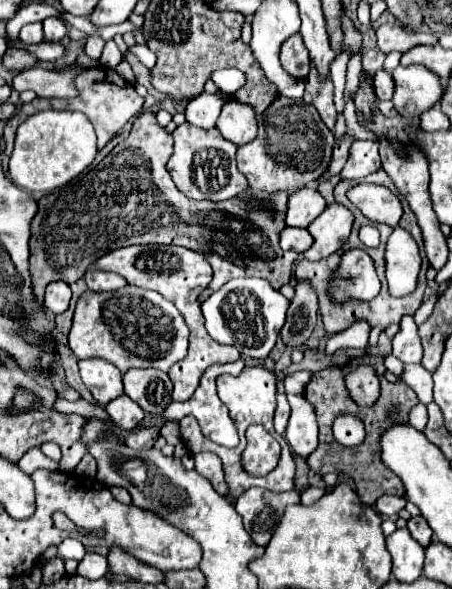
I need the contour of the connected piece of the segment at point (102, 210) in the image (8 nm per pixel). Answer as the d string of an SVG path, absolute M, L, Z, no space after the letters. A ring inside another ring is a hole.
M143 112L141 116L135 118L129 136L127 136L123 142L119 142L119 144L117 144L117 146L115 146L115 148L113 148L93 170L87 170L85 174L77 176L75 180L71 180L71 182L65 184L63 188L57 188L55 192L43 196L43 198L37 202L37 204L39 204L39 210L37 210L35 218L31 220L31 244L29 244L29 248L31 248L29 264L31 264L31 280L33 280L33 296L35 296L35 300L43 302L43 292L45 292L45 286L47 286L49 282L53 282L53 280L63 280L63 282L69 282L69 284L71 284L71 282L83 278L85 270L87 270L97 258L101 258L103 254L107 254L107 252L111 252L111 250L117 250L117 248L123 248L123 246L131 246L131 244L175 244L175 246L191 248L191 250L197 250L197 252L203 252L205 256L209 256L207 262L209 262L211 268L213 268L213 282L211 282L211 284L207 286L207 290L199 296L199 302L203 302L207 296L211 296L211 292L219 290L219 288L221 288L225 282L229 282L231 278L239 278L239 276L259 276L259 278L265 278L265 280L271 282L271 286L273 286L275 290L279 290L281 286L285 286L285 284L291 280L293 266L295 266L295 262L297 262L297 254L295 254L295 252L283 252L283 250L279 248L279 234L281 234L281 230L285 228L285 222L283 222L283 220L285 220L285 210L287 210L287 192L271 194L271 196L267 196L265 202L255 204L255 206L249 206L249 204L245 204L245 202L239 200L239 198L231 198L231 200L225 200L225 202L197 202L197 200L191 200L191 198L183 196L183 192L179 192L179 188L175 188L175 184L173 184L173 180L171 180L171 176L169 176L169 172L167 172L167 160L169 160L171 154L173 154L173 136L167 134L167 130L161 128L161 126L157 124L153 112ZM205 212L207 212L207 218L201 220L201 216L203 216Z

